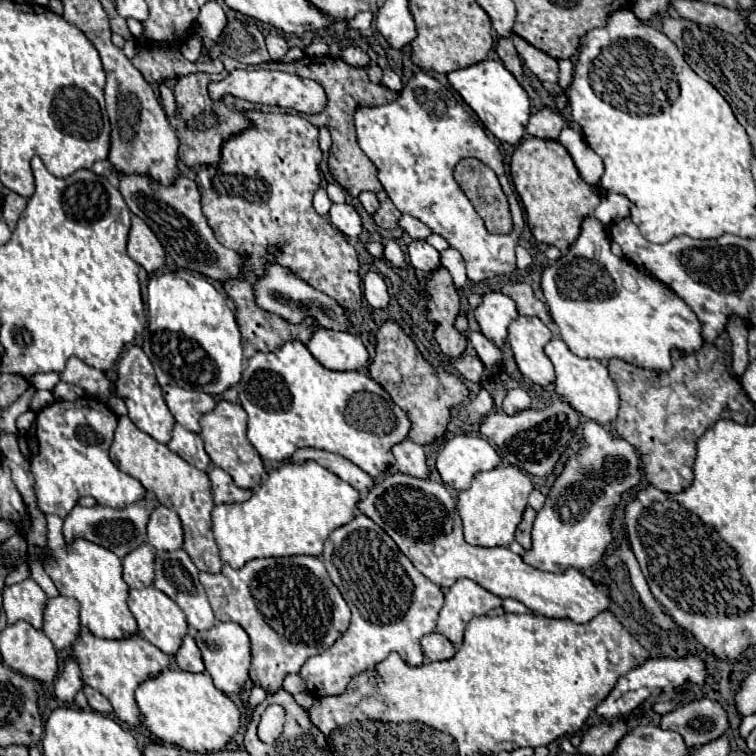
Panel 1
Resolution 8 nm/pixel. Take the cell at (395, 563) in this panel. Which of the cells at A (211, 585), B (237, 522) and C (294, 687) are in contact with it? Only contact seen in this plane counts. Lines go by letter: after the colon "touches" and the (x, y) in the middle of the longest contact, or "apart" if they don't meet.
A: touches (343, 600)
B: touches (333, 530)
C: touches (303, 681)

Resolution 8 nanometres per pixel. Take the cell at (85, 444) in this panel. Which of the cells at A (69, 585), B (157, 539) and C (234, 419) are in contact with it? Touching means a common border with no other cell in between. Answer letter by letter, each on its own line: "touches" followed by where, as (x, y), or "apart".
A: touches (55, 514)
B: apart
C: apart

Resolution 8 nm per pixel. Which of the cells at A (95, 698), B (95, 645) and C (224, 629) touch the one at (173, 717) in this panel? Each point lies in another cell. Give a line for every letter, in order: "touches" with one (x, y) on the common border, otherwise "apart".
A: apart
B: touches (139, 685)
C: touches (214, 684)

